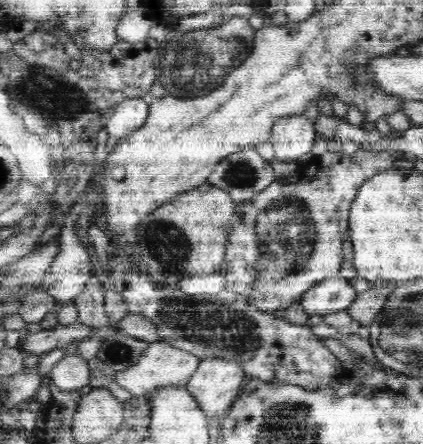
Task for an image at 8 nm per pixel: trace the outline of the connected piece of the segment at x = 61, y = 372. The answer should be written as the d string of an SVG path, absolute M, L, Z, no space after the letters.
M80 350L68 354L54 364L51 370L53 380L62 390L81 388L88 384L90 378L88 359L80 355Z

